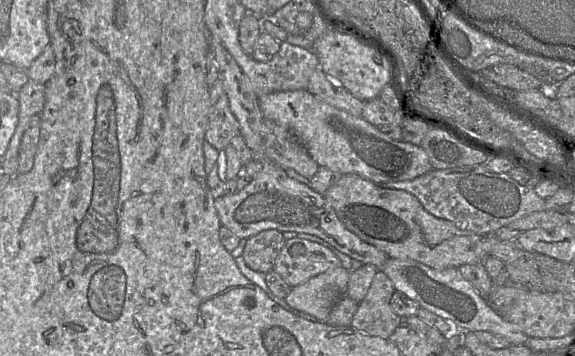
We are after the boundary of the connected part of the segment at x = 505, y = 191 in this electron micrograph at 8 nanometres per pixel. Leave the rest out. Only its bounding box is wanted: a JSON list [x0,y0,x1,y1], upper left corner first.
[384,164,546,236]

